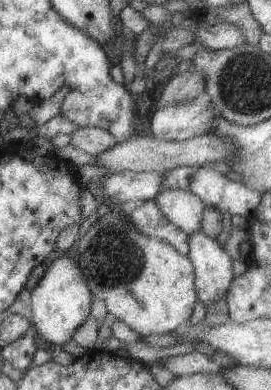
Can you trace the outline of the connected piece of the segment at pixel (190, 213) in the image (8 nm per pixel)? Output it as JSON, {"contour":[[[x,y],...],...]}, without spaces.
{"contour":[[[166,188],[154,198],[154,204],[158,206],[160,214],[170,224],[174,224],[182,232],[186,232],[186,236],[190,232],[202,230],[200,220],[202,220],[204,204],[200,202],[200,198],[196,198],[188,190],[180,190],[180,188],[170,190],[170,188]]]}

